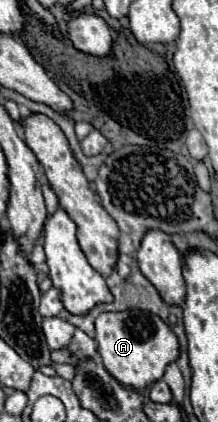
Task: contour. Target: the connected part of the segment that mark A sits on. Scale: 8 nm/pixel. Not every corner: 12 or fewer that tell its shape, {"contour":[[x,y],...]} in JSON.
{"contour":[[139,309],[101,313],[95,341],[117,381],[143,389],[179,357],[175,333]]}

